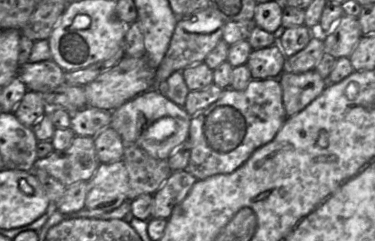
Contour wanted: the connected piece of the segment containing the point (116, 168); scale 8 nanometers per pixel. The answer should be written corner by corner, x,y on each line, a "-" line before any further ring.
123,161
101,163
88,181
85,208
112,211
128,200
127,193
128,175

